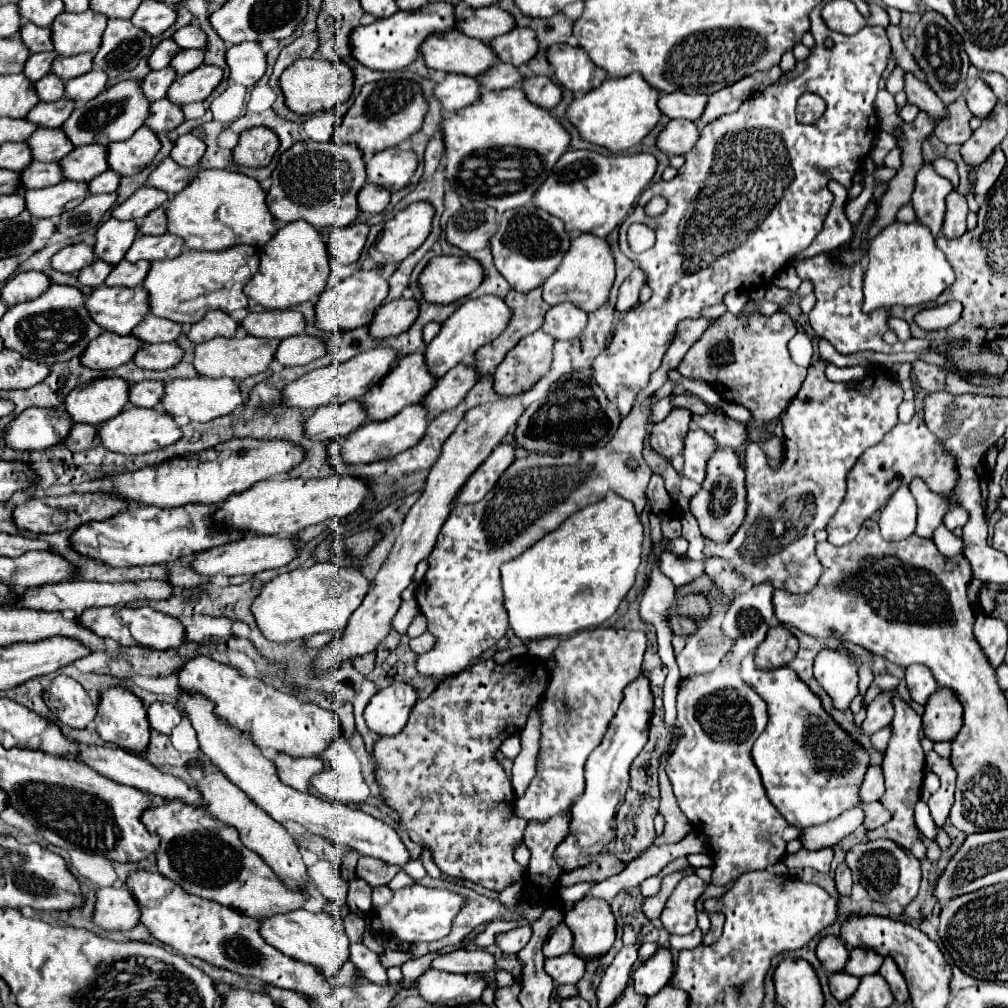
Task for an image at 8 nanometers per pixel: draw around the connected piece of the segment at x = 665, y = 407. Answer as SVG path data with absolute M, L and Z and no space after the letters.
M670 395L670 397L666 397L666 399L661 399L654 404L652 415L650 416L650 421L652 421L652 423L648 426L649 431L654 423L663 420L673 409L672 399L674 399L674 395Z

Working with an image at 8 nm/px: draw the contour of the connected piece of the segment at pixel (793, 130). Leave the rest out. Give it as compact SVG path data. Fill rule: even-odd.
M818 5L818 7L810 13L810 21L812 21L812 29L810 29L810 31L812 31L812 35L814 35L814 39L816 39L816 47L812 49L810 57L808 57L806 61L802 61L802 63L796 63L796 67L794 67L790 73L784 73L782 79L780 79L782 82L777 82L776 85L768 87L768 89L762 91L762 93L754 93L736 113L728 113L728 115L724 115L724 117L720 117L720 119L716 119L716 121L712 121L712 123L708 123L708 125L702 129L700 139L696 141L694 149L684 155L684 157L686 157L686 163L678 169L680 173L678 173L672 181L660 181L660 183L656 183L656 185L650 185L650 189L646 189L646 191L640 195L638 205L634 207L634 211L632 211L632 213L624 219L624 223L620 225L620 249L622 249L622 253L624 253L626 257L630 257L644 273L648 273L648 287L652 289L652 297L650 297L646 303L640 303L640 305L632 307L630 311L626 311L626 313L622 315L622 319L620 319L620 323L616 325L616 331L614 331L614 335L612 335L612 341L606 345L606 349L604 349L604 351L594 359L594 363L592 363L592 373L590 373L590 375L592 375L592 379L596 381L596 385L600 385L600 387L604 389L604 393L608 395L610 401L618 397L618 391L620 391L622 387L640 391L640 389L644 389L644 387L648 385L650 375L660 367L666 349L668 349L670 343L674 341L680 321L684 321L684 319L700 319L700 317L702 317L702 311L704 311L706 307L712 307L712 305L722 303L724 295L726 295L728 291L732 291L732 289L742 289L742 291L750 291L750 287L752 287L752 289L762 289L762 287L766 287L766 283L770 283L770 281L776 277L776 273L778 273L780 269L788 267L790 261L792 261L800 251L804 251L804 249L814 241L814 237L820 233L820 229L822 229L822 223L824 223L826 213L828 213L828 209L830 209L830 205L832 205L832 199L834 199L832 193L828 191L828 181L834 179L834 181L842 183L846 189L850 189L854 175L856 175L856 173L860 171L860 167L862 167L862 161L864 161L866 155L872 151L874 141L876 141L876 137L878 137L878 133L880 133L874 99L876 99L876 93L878 93L880 75L882 75L882 71L886 69L886 63L888 63L888 59L890 59L890 41L888 41L886 29L884 29L884 27L876 27L876 25L866 25L866 27L862 27L856 35L850 35L850 37L840 35L840 33L834 33L834 31L830 31L830 29L826 27L826 23L824 23L824 19L822 19L822 15L820 15L822 7L824 7L824 5ZM828 37L834 41L834 47L832 47L832 49L824 47L824 39L828 39ZM806 91L812 91L812 93L820 95L820 97L826 101L826 113L824 113L816 123L802 127L802 123L799 123L796 119L796 101L798 101L798 97L800 97L802 93L806 93ZM656 195L666 197L668 207L666 207L666 211L664 211L662 215L650 217L650 215L646 215L644 207L646 207L646 203L648 203L652 197L656 197ZM632 223L644 223L644 225L648 225L648 227L652 227L652 229L656 231L656 243L654 243L654 247L650 247L650 249L644 251L644 253L632 253L632 249L630 249L630 245L628 245L628 241L626 241L626 231L628 231L628 227L630 227Z

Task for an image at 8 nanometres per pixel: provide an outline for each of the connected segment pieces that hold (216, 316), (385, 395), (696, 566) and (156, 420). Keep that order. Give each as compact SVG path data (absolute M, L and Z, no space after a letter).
M212 311L206 313L202 321L194 323L188 337L194 345L204 343L212 337L234 337L238 331L238 321L232 319L228 313L220 313L220 311Z
M410 353L410 355L402 357L396 363L396 367L392 367L390 373L364 395L362 403L368 409L368 419L370 421L382 421L382 419L396 415L406 405L422 403L424 397L430 393L434 383L436 383L436 377L432 377L432 373L428 373L428 369L424 369L424 355L422 353Z
M664 549L660 561L662 561L662 573L668 575L674 581L674 585L678 587L678 585L684 585L690 579L702 575L706 559L694 561L688 555L676 555L676 553Z
M128 407L120 415L104 421L102 427L98 427L98 437L102 439L102 445L110 451L124 453L124 455L138 455L138 453L150 453L174 445L182 437L182 429L170 413L164 413L164 409Z

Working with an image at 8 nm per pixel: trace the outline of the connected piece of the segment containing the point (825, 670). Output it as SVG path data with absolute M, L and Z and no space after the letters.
M822 649L814 659L814 677L832 697L834 707L848 709L858 693L858 661L846 651Z

